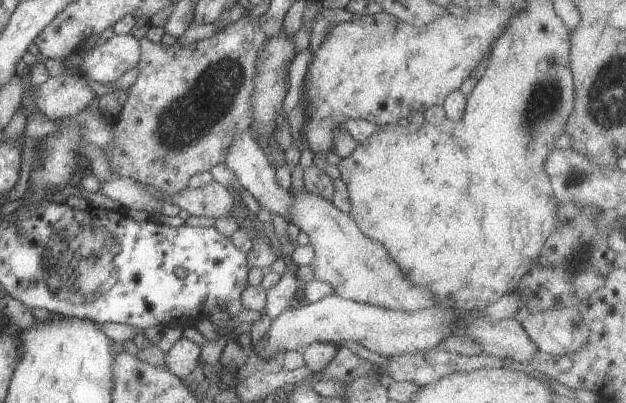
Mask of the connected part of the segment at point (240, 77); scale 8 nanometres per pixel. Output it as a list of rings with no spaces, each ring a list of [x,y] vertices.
[[[242,17],[238,22],[232,23],[223,30],[219,30],[213,34],[211,38],[205,38],[197,43],[181,48],[179,42],[171,47],[162,46],[161,43],[150,42],[146,36],[140,40],[140,58],[137,68],[140,74],[137,82],[131,86],[127,101],[123,104],[121,112],[116,117],[111,118],[113,122],[115,141],[111,149],[106,149],[106,156],[110,163],[111,171],[116,177],[128,177],[133,181],[137,181],[145,186],[151,186],[161,190],[167,197],[182,192],[187,188],[187,184],[191,177],[198,173],[210,171],[218,164],[226,162],[226,151],[231,145],[234,135],[239,131],[250,130],[253,123],[252,112],[252,93],[254,90],[254,79],[258,70],[259,54],[266,46],[266,35],[260,26],[260,18]]]

